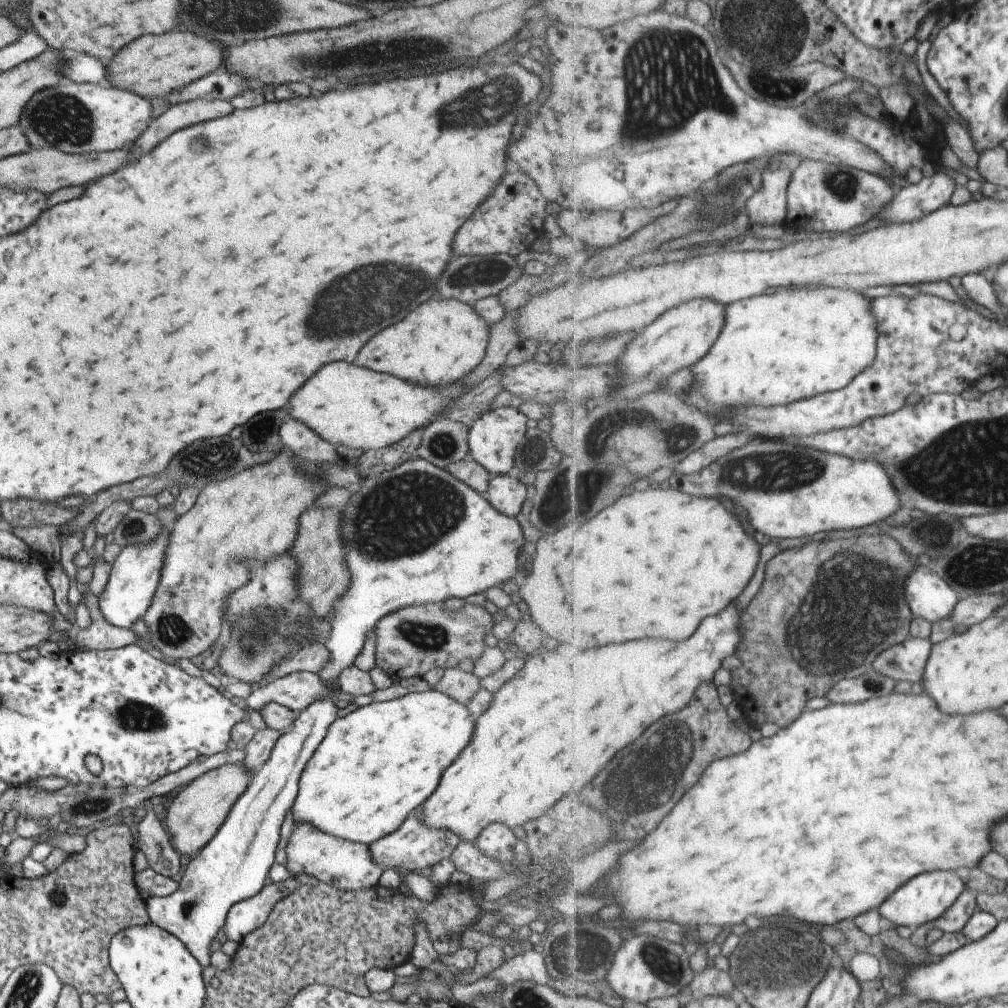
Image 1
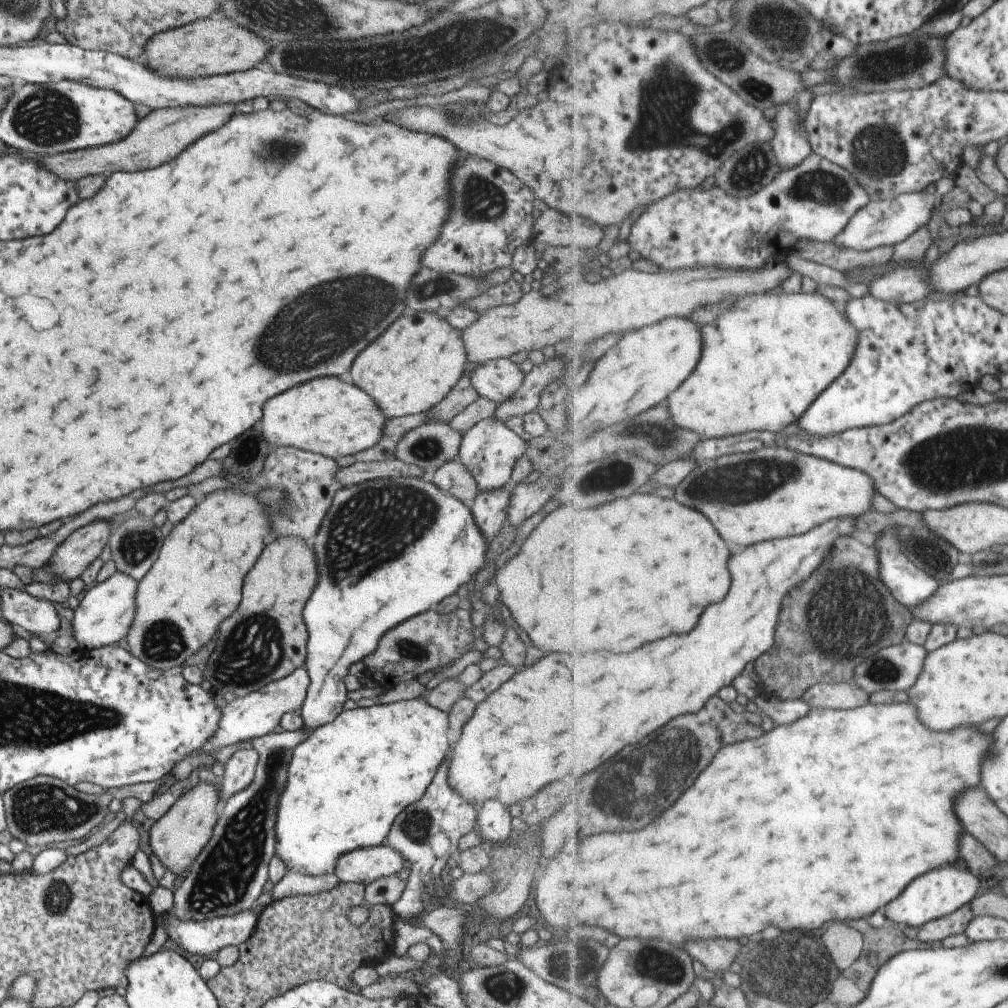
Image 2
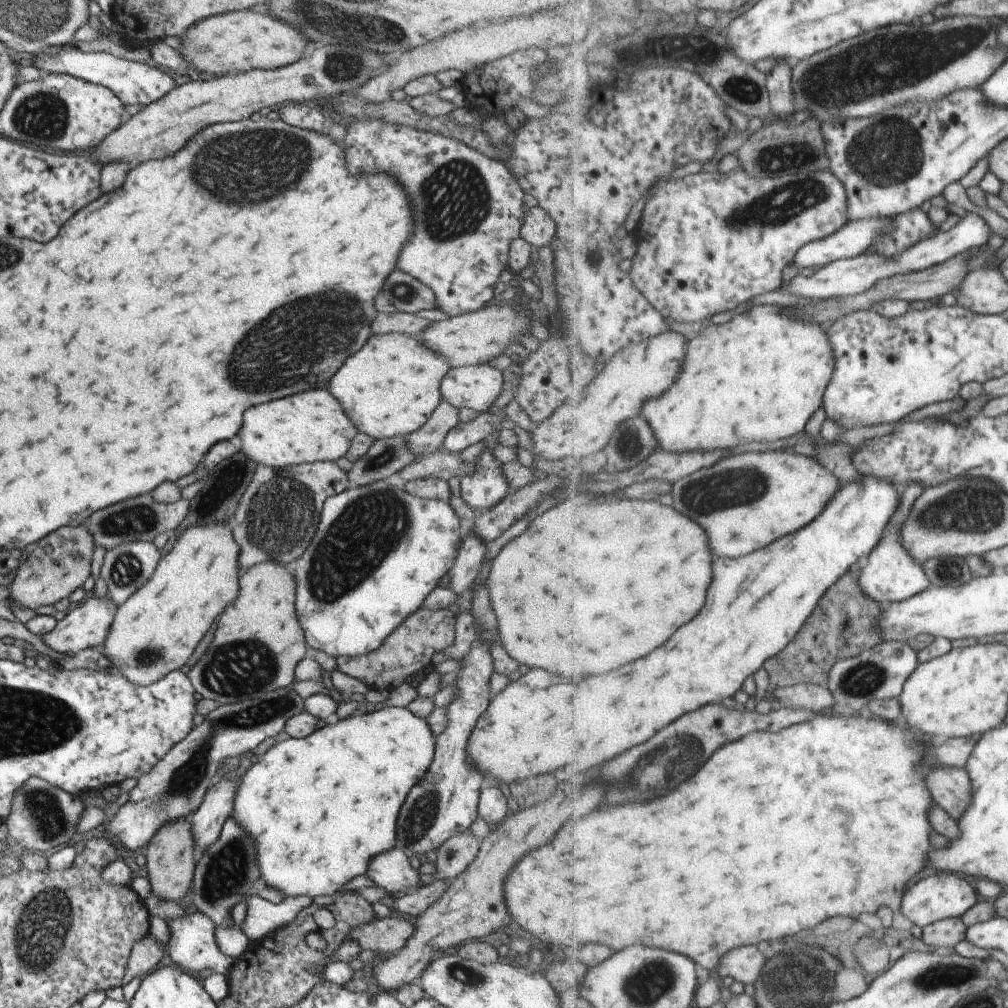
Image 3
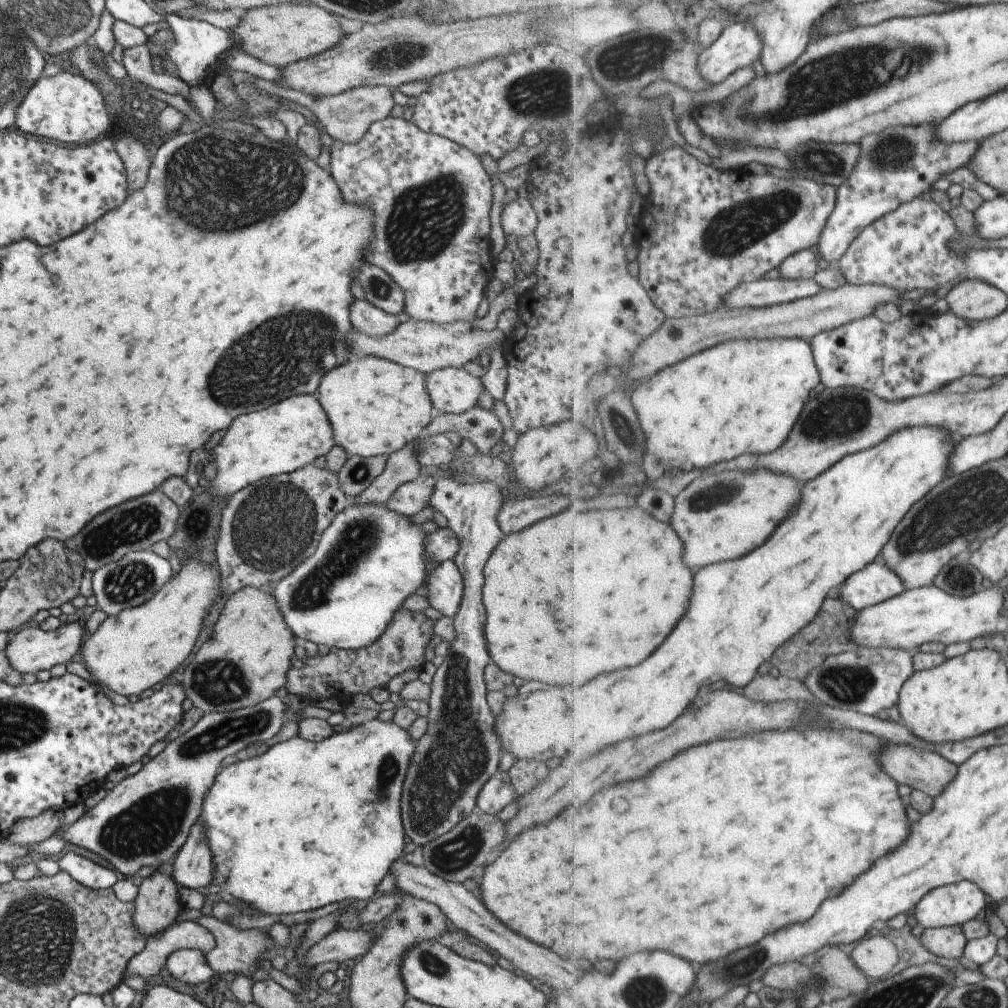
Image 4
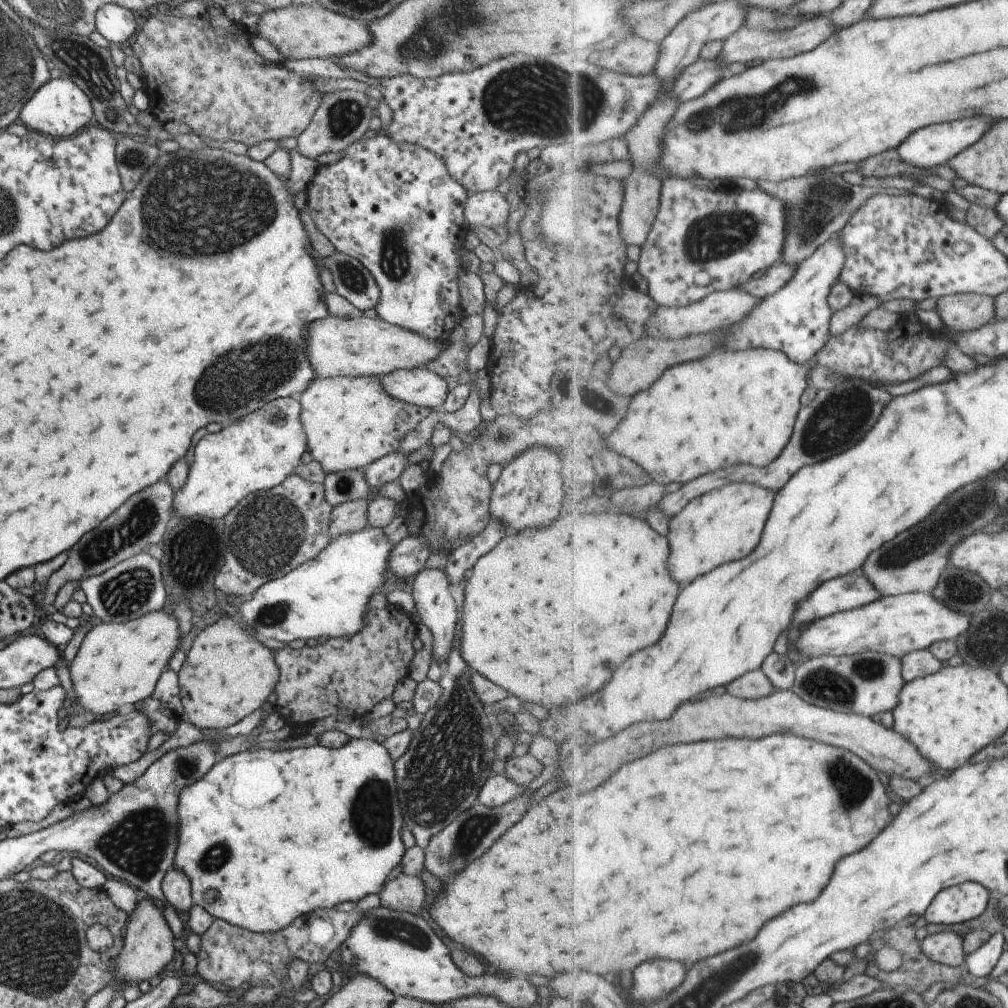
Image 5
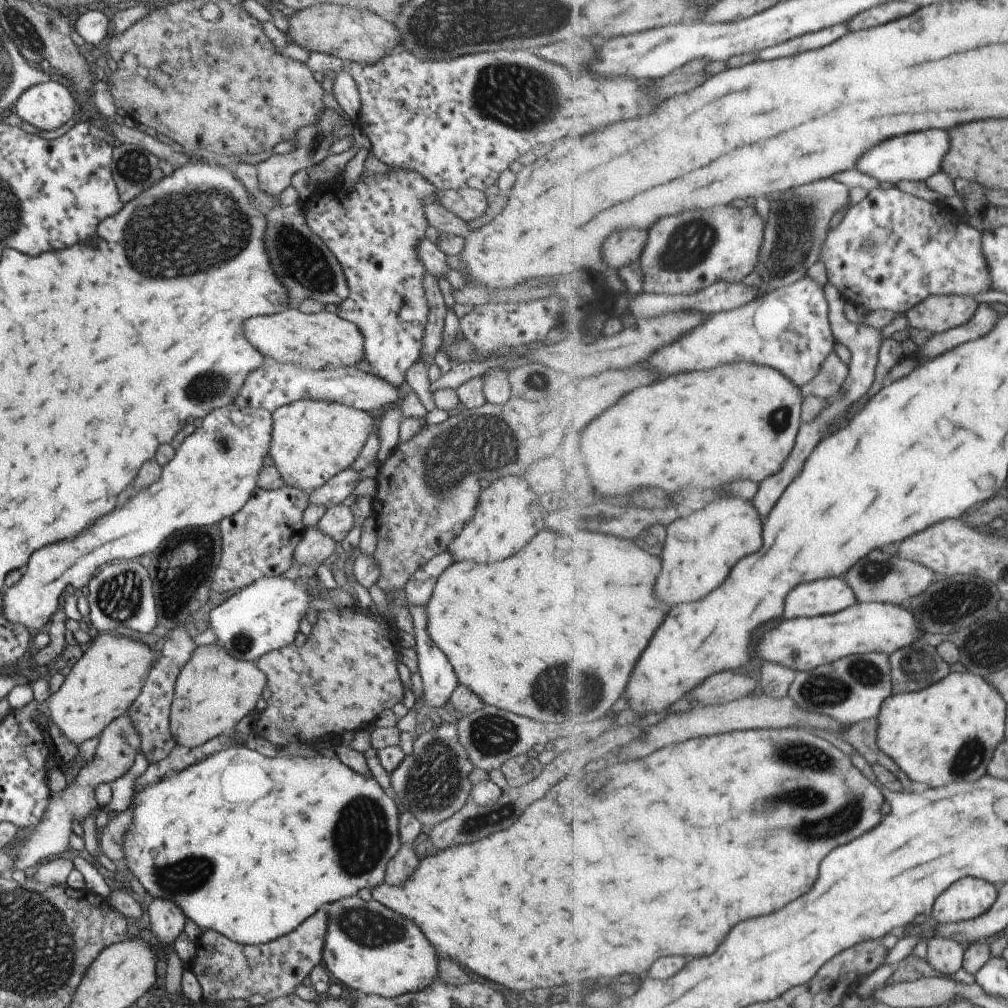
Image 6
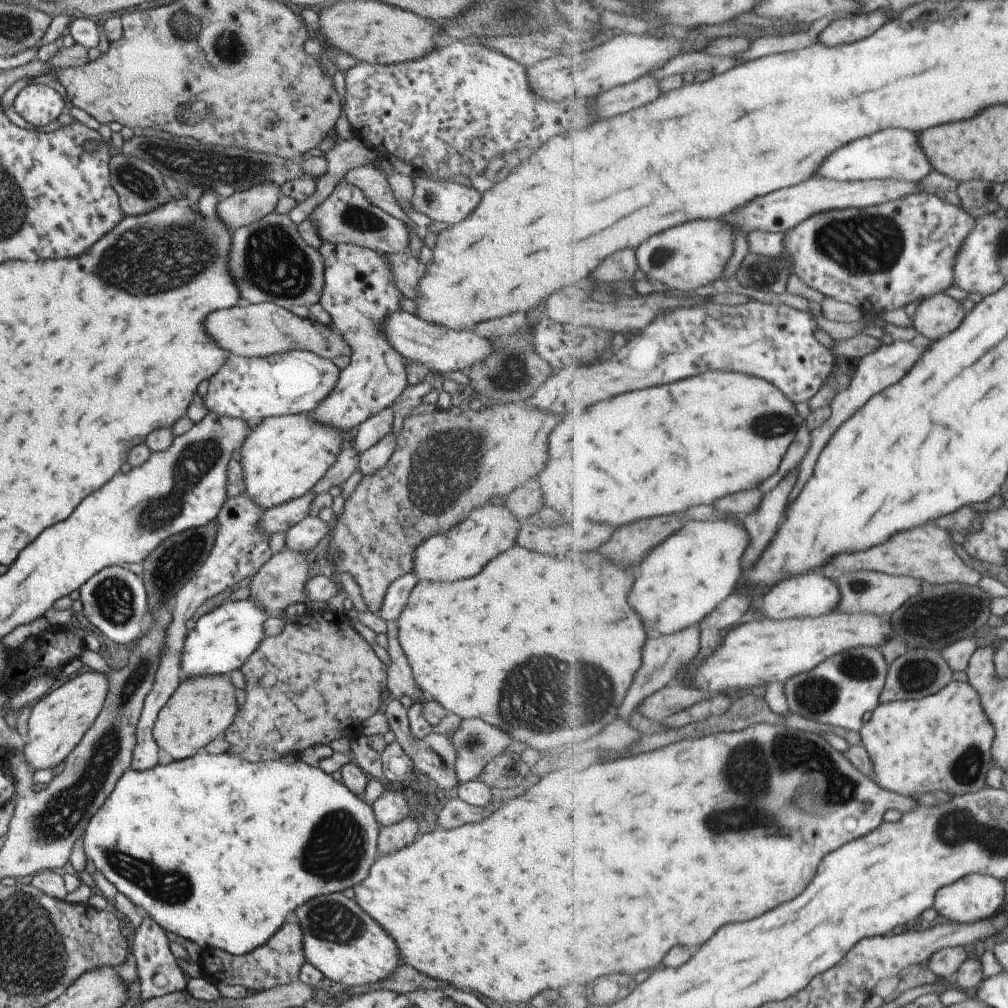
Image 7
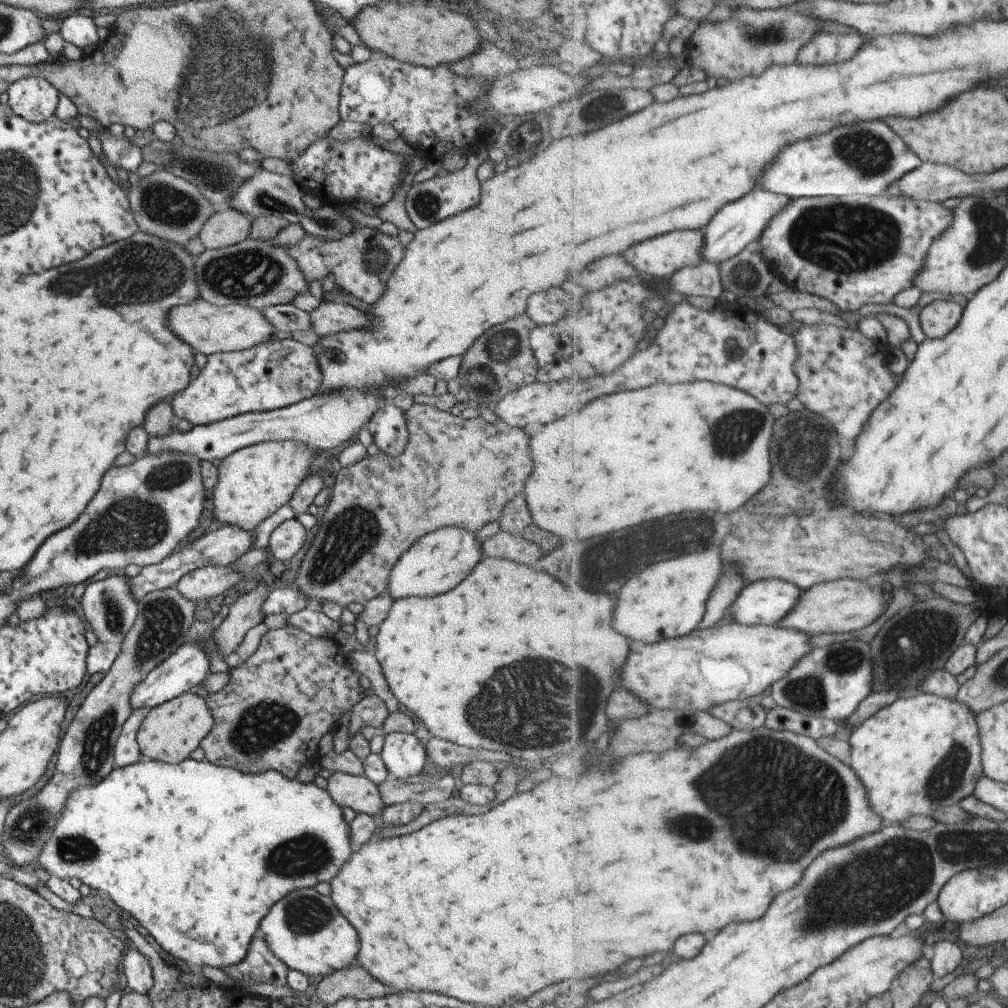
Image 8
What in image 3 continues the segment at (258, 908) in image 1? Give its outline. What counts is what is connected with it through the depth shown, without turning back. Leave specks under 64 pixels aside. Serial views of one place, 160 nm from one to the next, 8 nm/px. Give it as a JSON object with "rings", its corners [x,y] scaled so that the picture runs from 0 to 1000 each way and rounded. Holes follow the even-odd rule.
{"rings":[[[197,904],[189,905],[189,907],[184,906],[178,911],[164,912],[162,915],[167,923],[165,944],[171,956],[180,962],[188,962],[189,967],[195,966],[197,962],[209,962],[210,965],[220,966],[225,970],[226,960],[233,952],[225,950],[215,938],[213,925],[217,921],[209,915],[204,907]]]}

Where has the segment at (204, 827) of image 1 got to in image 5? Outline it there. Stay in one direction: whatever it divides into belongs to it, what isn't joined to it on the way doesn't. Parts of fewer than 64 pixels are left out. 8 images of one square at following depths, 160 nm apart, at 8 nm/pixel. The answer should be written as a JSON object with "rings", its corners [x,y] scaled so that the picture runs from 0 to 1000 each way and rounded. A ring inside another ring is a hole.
{"rings":[[[144,890],[140,894],[135,895],[134,901],[127,908],[127,914],[124,919],[124,930],[121,932],[121,941],[111,953],[111,972],[109,975],[118,975],[122,980],[126,977],[136,977],[140,973],[146,973],[150,968],[154,968],[164,959],[170,950],[172,950],[172,926],[168,922],[164,911],[162,911],[161,903],[158,902],[151,891]]]}

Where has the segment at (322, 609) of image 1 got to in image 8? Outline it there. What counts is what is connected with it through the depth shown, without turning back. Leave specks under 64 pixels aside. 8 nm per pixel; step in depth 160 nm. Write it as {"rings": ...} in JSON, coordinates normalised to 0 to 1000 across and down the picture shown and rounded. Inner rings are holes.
{"rings":[[[186,686],[149,702],[136,723],[135,735],[142,752],[175,759],[188,751],[209,723],[210,708],[203,690]]]}

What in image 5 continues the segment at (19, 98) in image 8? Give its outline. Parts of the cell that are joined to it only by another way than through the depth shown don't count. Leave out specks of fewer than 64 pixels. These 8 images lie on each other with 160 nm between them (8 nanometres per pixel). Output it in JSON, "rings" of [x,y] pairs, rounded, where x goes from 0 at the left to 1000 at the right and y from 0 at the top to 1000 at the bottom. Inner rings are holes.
{"rings":[[[66,75],[50,77],[40,85],[21,106],[17,117],[17,121],[23,123],[27,129],[51,134],[53,137],[70,135],[91,123],[91,119],[88,96]]]}

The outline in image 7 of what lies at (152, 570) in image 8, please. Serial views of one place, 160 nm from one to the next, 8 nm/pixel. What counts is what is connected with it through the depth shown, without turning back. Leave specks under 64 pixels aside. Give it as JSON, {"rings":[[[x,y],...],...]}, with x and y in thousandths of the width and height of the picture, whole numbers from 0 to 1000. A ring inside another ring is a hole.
{"rings":[[[308,486],[297,494],[265,505],[258,512],[256,519],[258,525],[267,532],[272,528],[284,527],[288,522],[306,512],[305,508],[307,508],[313,492]]]}

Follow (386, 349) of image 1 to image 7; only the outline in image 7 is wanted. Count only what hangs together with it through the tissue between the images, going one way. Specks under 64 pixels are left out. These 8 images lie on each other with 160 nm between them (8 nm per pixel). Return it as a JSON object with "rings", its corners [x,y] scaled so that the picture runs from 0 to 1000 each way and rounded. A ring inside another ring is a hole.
{"rings":[[[300,410],[265,414],[251,419],[237,446],[242,489],[262,506],[301,492],[332,458],[345,433],[339,433],[329,421],[315,420]]]}

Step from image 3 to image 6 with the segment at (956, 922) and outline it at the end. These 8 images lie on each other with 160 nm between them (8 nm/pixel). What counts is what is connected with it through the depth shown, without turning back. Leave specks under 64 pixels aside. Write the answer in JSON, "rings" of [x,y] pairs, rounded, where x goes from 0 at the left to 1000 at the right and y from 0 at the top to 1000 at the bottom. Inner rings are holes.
{"rings":[[[928,928],[920,937],[920,954],[925,960],[943,968],[956,959],[958,938],[947,932]]]}

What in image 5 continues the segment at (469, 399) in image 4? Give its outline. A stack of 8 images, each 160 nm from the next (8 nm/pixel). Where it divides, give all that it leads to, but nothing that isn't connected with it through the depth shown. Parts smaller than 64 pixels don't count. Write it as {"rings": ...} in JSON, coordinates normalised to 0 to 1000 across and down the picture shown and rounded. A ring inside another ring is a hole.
{"rings":[[[420,365],[390,368],[376,375],[383,392],[419,404],[438,403],[451,379]]]}

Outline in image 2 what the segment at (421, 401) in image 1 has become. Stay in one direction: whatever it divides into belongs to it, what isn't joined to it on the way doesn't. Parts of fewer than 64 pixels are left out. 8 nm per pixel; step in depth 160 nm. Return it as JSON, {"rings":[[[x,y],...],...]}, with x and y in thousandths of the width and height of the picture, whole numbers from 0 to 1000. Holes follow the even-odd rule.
{"rings":[[[322,373],[265,397],[259,413],[259,433],[269,443],[298,444],[331,456],[372,442],[378,437],[382,415],[373,399],[343,374]]]}

